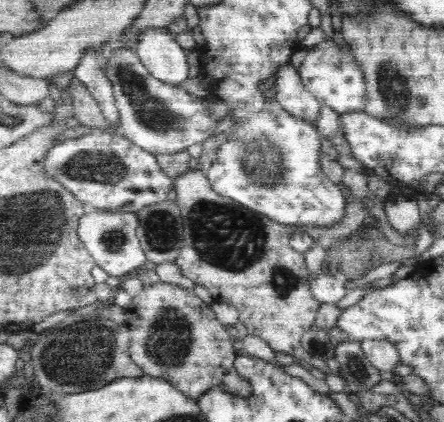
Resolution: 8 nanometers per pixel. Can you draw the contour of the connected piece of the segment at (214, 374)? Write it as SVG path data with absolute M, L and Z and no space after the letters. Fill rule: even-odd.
M159 281L144 286L125 307L125 311L125 325L131 336L129 338L131 359L142 369L144 375L166 379L193 399L198 399L201 394L216 386L235 396L246 397L252 394L250 382L242 378L234 368L238 352L232 347L232 337L228 335L224 325L218 322L211 305L202 301L192 291L176 284Z

